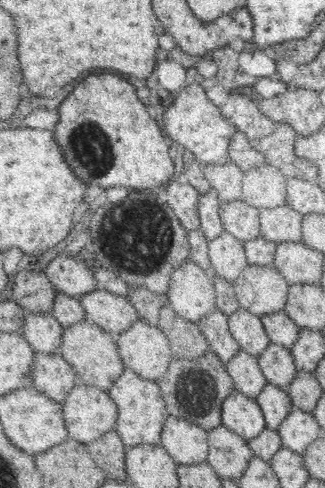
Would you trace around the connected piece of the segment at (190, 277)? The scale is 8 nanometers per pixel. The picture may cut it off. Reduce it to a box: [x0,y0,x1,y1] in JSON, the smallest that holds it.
[168,259,217,321]

